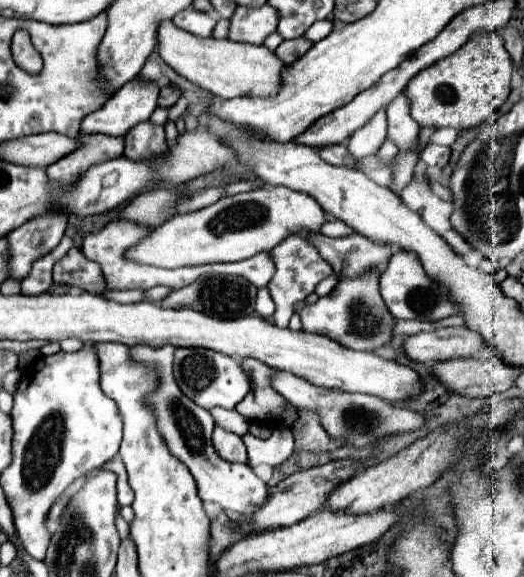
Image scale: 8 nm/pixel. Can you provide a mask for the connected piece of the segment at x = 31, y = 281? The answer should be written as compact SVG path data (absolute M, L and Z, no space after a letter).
M64 237L54 251L50 251L46 257L38 259L34 263L30 275L20 281L22 283L22 293L26 293L26 295L46 293L52 287L52 267L54 267L54 263L58 259L62 259L72 245L74 245L74 241L70 237Z

